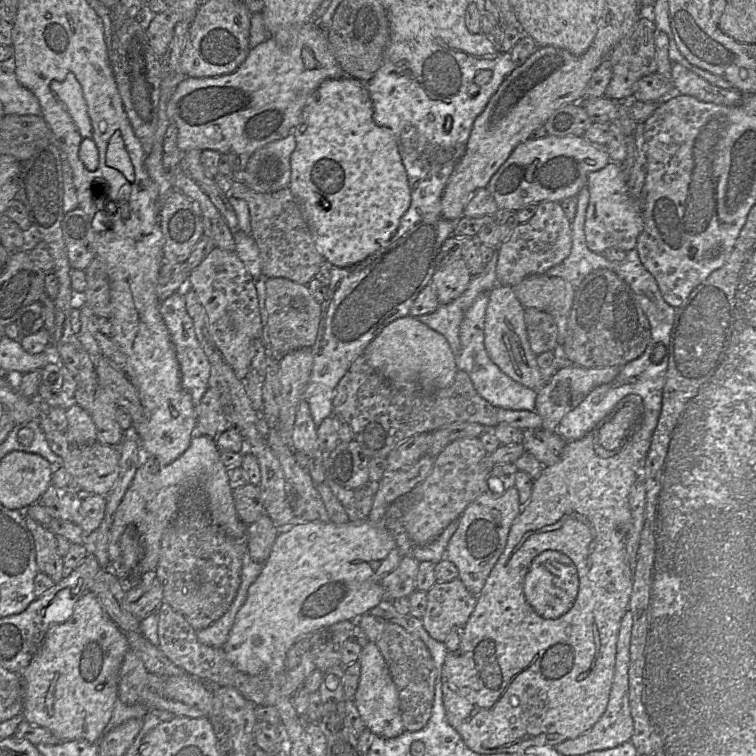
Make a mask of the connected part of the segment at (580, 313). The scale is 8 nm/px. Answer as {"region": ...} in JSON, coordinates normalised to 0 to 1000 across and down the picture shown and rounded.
{"region":[[[790,356],[762,380],[745,456],[757,481],[774,487],[823,485],[847,472],[860,450],[860,427],[843,390],[813,360]]]}

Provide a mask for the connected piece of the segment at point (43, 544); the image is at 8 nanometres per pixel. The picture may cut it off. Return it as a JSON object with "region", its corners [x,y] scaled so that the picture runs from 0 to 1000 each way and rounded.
{"region":[[[36,681],[33,689],[45,713],[52,755],[77,771],[86,762],[89,754],[83,745],[85,737],[77,730],[74,709],[60,694]]]}

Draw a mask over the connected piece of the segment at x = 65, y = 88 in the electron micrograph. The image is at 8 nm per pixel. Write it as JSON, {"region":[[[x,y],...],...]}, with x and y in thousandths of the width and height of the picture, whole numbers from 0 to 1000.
{"region":[[[90,97],[83,107],[70,106],[66,118],[86,138],[98,165],[111,184],[122,183],[122,165],[115,148],[108,115],[97,97]]]}

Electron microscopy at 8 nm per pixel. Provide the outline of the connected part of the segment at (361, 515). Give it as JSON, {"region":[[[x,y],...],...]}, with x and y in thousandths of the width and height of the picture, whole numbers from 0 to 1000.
{"region":[[[435,631],[431,639],[455,669],[463,689],[479,689],[487,685],[500,647],[500,638],[489,636],[472,647],[454,644]]]}

